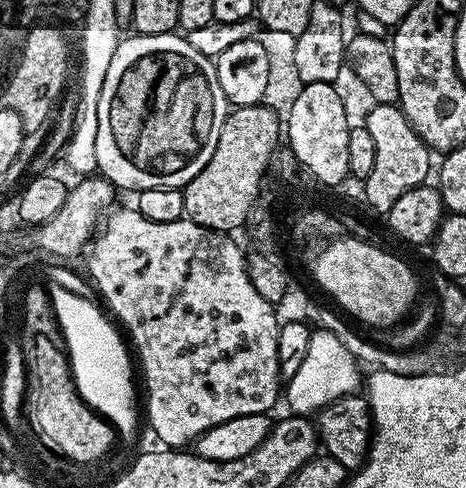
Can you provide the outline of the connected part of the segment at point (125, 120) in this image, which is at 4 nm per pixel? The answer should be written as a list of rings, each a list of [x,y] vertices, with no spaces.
[[[170,33],[168,35],[138,35],[130,34],[130,39],[122,38],[115,49],[115,57],[111,57],[111,65],[107,65],[107,77],[103,77],[103,85],[99,97],[95,100],[97,104],[97,132],[95,133],[95,157],[97,158],[97,171],[113,184],[114,188],[130,193],[136,193],[143,189],[159,189],[160,187],[184,188],[185,184],[193,180],[211,161],[215,153],[215,144],[219,141],[219,129],[223,129],[225,116],[231,110],[231,104],[226,99],[223,89],[219,89],[219,77],[217,76],[216,62],[196,49],[191,49],[188,38],[181,33]]]

